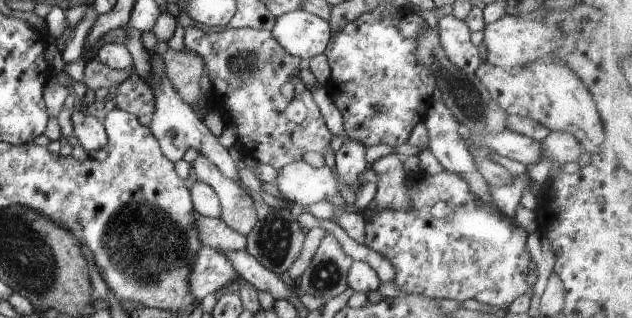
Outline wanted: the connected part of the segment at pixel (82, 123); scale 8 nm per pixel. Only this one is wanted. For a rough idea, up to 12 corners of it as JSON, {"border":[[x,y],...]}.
{"border":[[80,107],[72,113],[73,136],[90,153],[108,144],[105,125]]}

